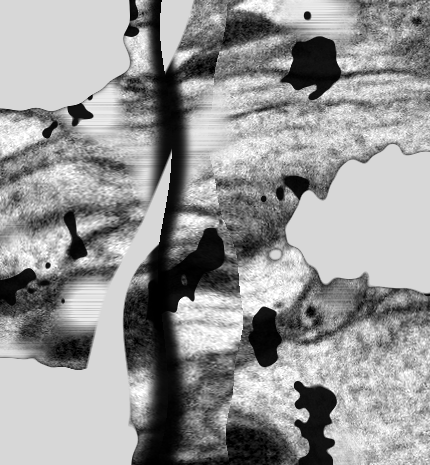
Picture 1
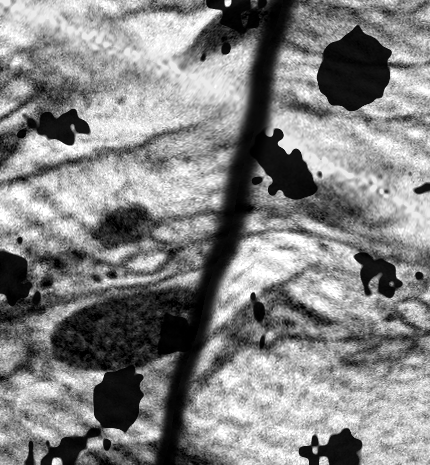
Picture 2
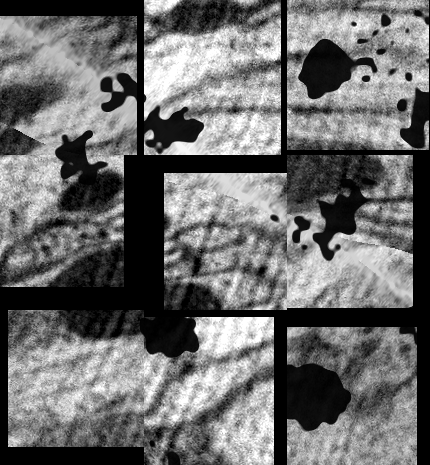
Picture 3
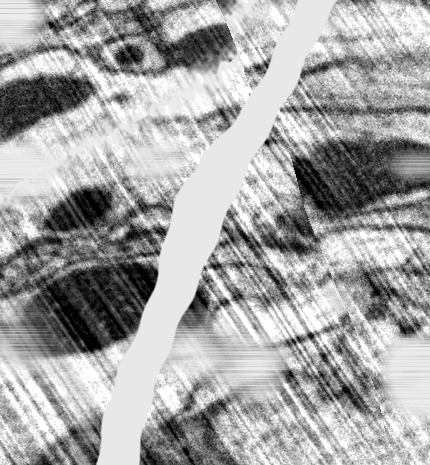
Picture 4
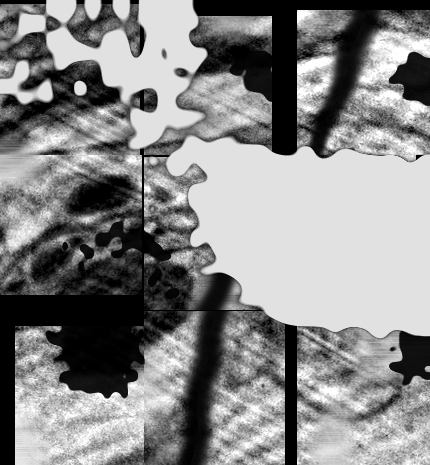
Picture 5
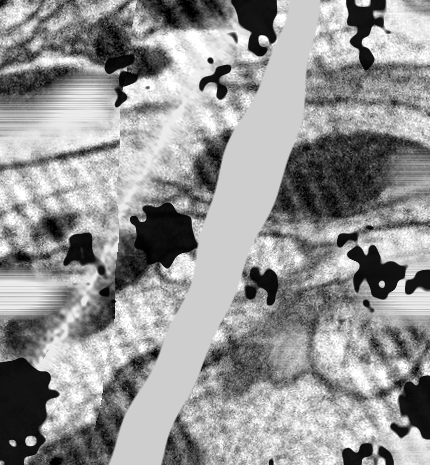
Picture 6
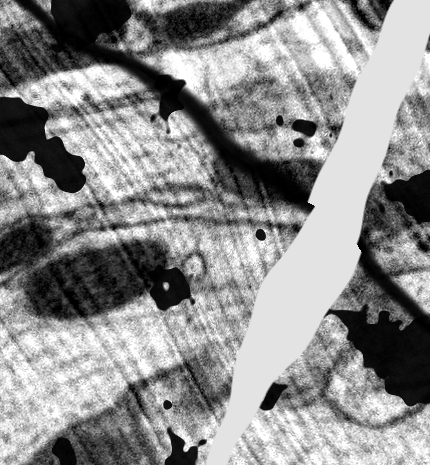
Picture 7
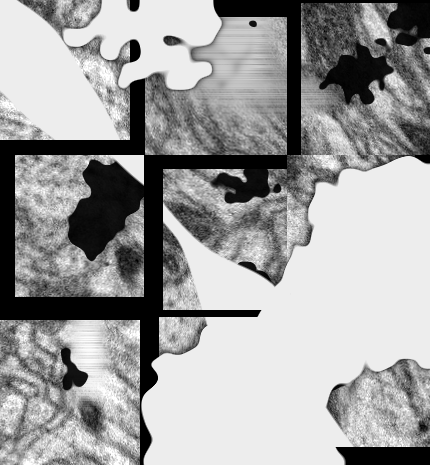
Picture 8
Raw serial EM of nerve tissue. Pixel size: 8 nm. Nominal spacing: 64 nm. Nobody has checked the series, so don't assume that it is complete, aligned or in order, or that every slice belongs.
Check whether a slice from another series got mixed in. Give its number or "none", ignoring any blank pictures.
8

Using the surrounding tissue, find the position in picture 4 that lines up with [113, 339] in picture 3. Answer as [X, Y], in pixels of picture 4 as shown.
[70, 356]

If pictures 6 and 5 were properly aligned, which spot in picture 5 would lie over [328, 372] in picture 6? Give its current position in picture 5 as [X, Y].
[277, 384]

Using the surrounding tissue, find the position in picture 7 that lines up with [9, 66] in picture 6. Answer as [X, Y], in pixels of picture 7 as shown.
[13, 23]

